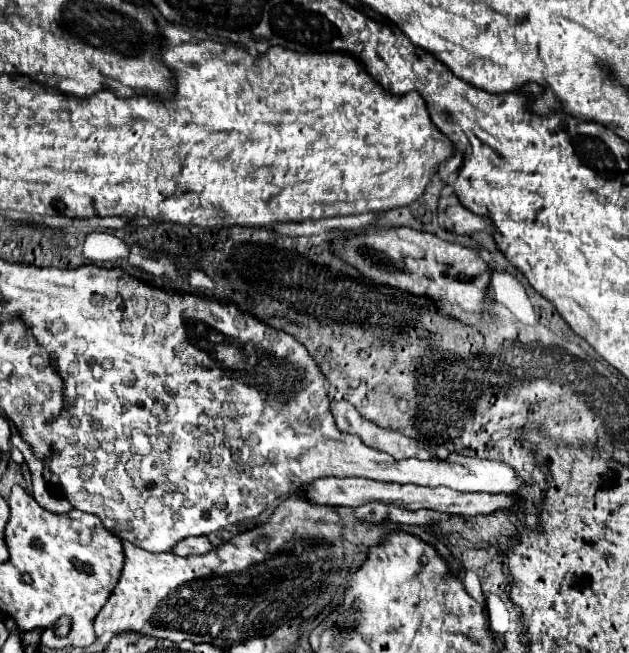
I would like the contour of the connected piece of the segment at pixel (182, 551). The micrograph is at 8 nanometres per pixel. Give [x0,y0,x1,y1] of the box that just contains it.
[173,535,213,557]

